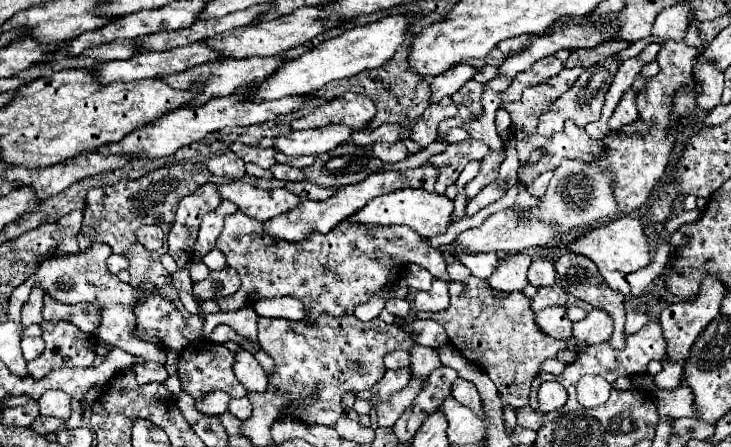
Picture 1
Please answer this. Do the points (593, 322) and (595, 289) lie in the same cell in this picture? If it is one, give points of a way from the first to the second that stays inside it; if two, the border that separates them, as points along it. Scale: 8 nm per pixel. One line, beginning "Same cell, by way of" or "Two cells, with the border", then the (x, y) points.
Two cells, with the border (594, 308), (606, 311), (606, 313), (608, 313), (608, 315), (610, 315), (610, 317), (612, 318), (614, 330), (612, 337), (608, 342)

